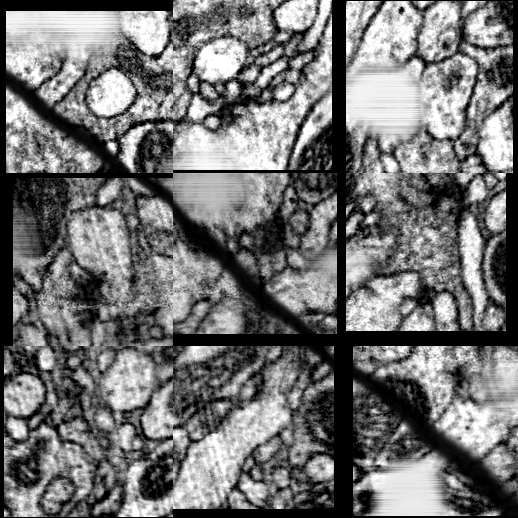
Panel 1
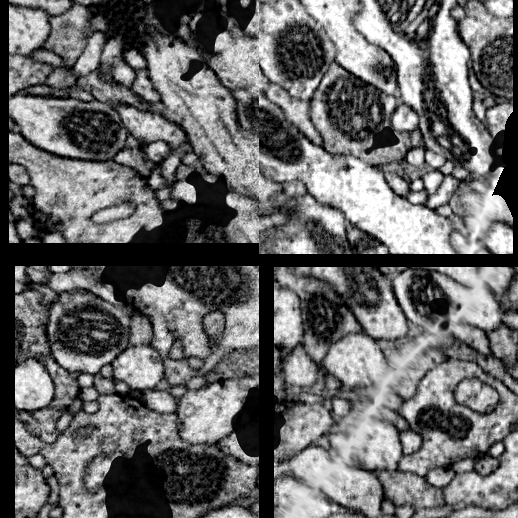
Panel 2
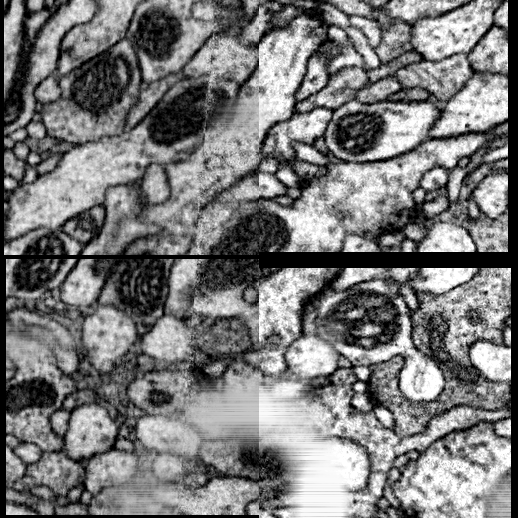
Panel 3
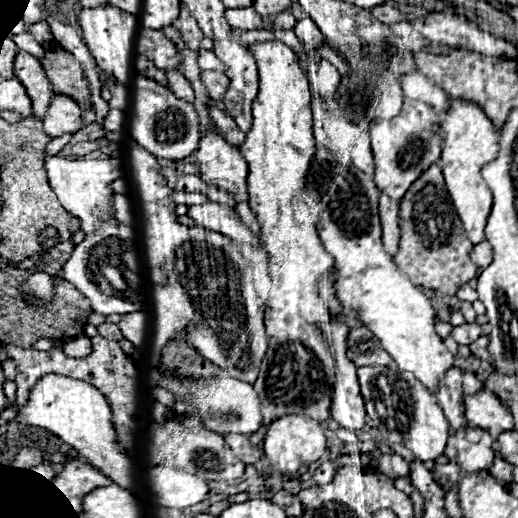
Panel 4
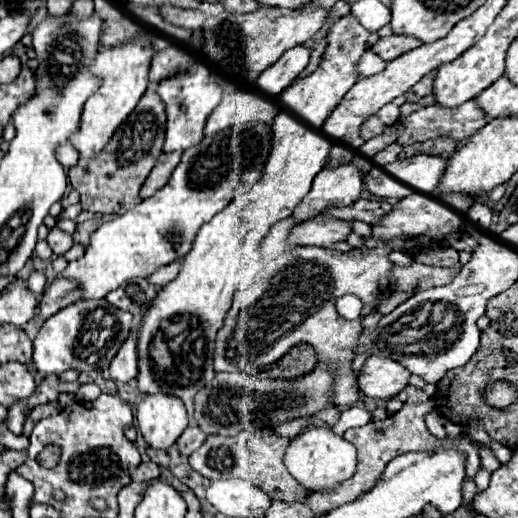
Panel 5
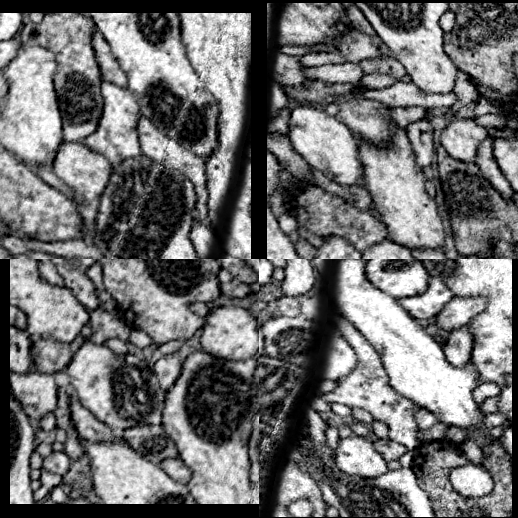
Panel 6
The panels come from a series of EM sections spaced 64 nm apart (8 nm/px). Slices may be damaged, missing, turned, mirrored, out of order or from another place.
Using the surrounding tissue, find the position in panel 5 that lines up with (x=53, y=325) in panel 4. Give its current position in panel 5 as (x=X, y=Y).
(x=467, y=408)

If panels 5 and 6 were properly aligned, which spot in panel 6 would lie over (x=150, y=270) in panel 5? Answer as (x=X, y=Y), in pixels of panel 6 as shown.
(x=161, y=471)

